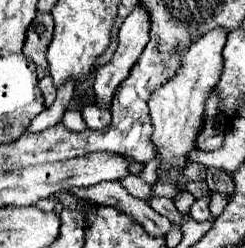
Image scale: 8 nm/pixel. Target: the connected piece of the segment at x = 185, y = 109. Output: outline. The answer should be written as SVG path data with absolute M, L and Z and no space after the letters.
M214 29L200 37L194 45L188 47L188 51L182 57L182 65L172 81L156 89L152 93L148 105L150 105L150 117L154 125L152 141L156 141L158 155L162 157L158 179L162 183L170 181L170 169L182 169L188 163L188 153L196 149L196 137L198 129L202 125L204 115L204 103L210 93L210 89L220 81L222 75L222 47L226 43L226 31Z

